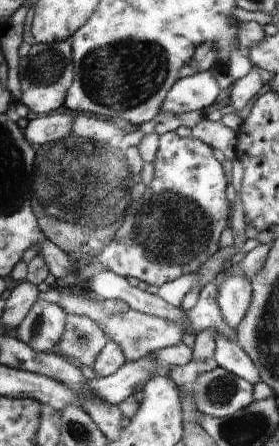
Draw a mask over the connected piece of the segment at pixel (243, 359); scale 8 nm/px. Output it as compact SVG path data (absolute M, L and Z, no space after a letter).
M210 329L209 331L212 333L216 343L212 358L217 361L218 366L233 373L233 375L246 379L253 385L259 383L259 370L256 365L253 365L253 361L245 353L245 350L237 342L217 330Z

